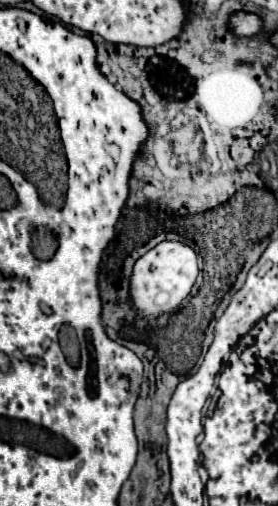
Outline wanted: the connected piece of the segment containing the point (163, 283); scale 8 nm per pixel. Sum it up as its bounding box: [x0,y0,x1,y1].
[129,241,199,317]

